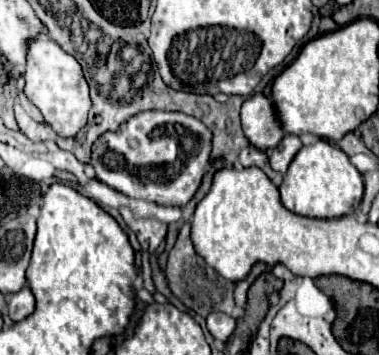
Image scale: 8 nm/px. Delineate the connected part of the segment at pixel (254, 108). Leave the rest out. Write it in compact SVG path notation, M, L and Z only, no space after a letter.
M263 92L253 94L241 106L241 124L247 140L259 150L273 148L285 136L283 124L279 122L275 102Z

